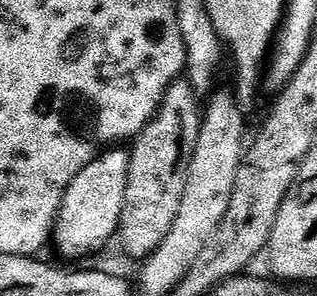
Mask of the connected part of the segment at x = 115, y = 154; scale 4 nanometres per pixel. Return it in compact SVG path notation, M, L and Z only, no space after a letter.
M105 149L86 165L86 169L82 169L82 173L78 173L78 177L74 177L74 181L70 181L54 228L54 247L56 243L66 258L84 259L117 238L122 205L126 201L129 158L127 150Z

